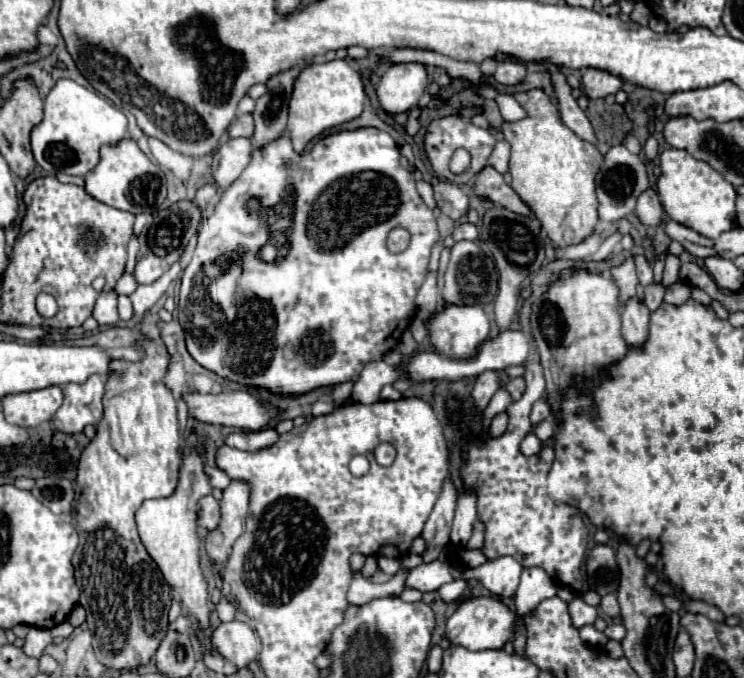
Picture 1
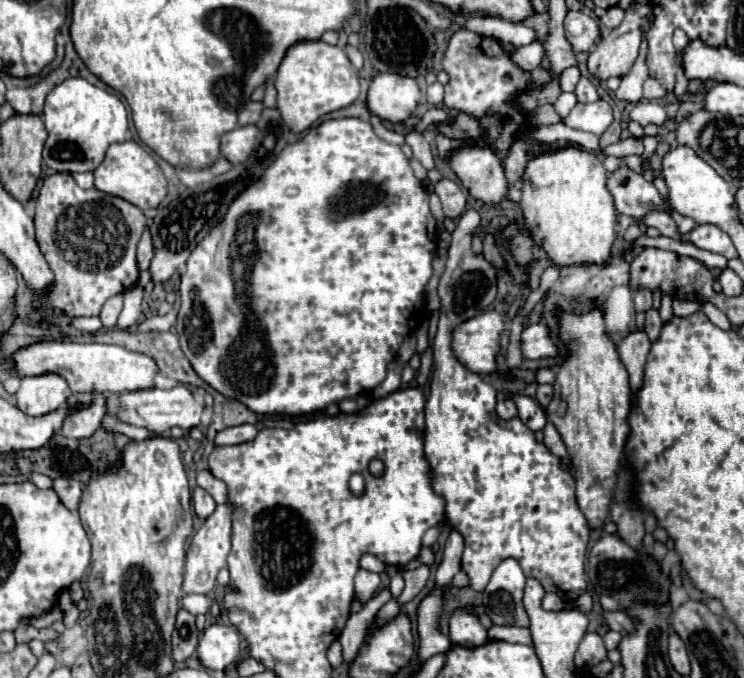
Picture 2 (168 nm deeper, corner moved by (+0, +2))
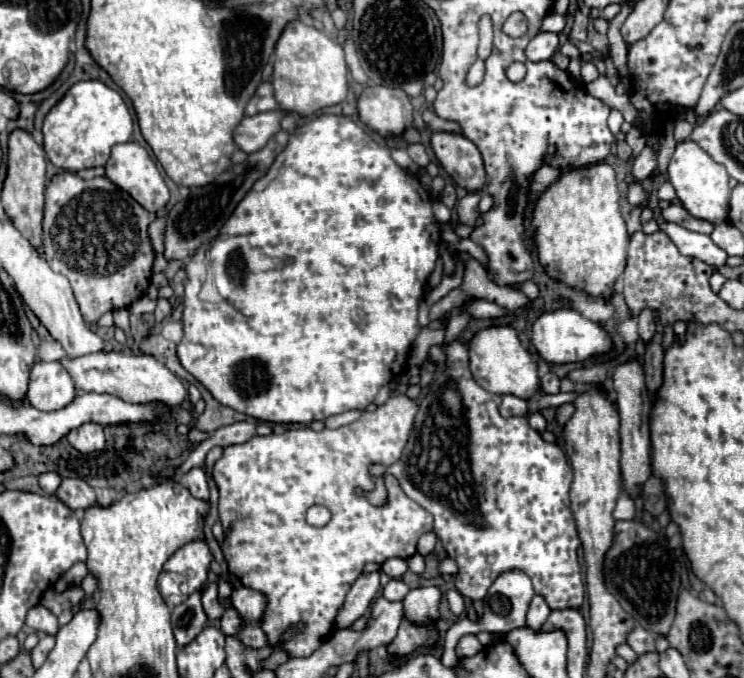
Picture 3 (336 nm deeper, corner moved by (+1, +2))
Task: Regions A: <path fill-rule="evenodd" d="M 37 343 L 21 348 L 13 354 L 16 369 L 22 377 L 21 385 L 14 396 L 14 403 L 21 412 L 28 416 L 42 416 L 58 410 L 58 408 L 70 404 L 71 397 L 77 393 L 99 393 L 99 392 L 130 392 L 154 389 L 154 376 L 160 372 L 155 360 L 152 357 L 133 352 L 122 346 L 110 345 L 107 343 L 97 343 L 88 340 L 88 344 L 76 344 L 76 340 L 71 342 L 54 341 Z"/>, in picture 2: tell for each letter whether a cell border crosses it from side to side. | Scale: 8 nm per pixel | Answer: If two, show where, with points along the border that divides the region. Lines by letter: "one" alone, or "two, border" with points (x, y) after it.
A: two, border (22, 377), (24, 375), (40, 375), (47, 371), (59, 373), (74, 395)

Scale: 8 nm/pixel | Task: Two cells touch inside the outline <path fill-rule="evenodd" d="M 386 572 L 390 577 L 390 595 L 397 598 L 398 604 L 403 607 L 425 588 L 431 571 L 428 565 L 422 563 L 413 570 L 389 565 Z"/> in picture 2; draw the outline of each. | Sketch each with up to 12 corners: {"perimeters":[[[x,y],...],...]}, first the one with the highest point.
{"perimeters":[[[423,563],[413,570],[397,567],[405,583],[397,596],[403,607],[425,588],[431,571]],[[389,565],[390,595],[397,598],[405,586],[404,579],[396,568]]]}

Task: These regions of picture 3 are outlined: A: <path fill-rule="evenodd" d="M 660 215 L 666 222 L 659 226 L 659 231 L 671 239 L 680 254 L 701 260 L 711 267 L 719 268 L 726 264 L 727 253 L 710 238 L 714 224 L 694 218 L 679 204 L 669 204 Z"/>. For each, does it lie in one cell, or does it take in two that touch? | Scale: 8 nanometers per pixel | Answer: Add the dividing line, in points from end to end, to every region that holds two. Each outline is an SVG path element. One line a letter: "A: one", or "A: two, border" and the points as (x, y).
A: two, border (666, 221), (675, 221), (687, 229), (709, 235)

